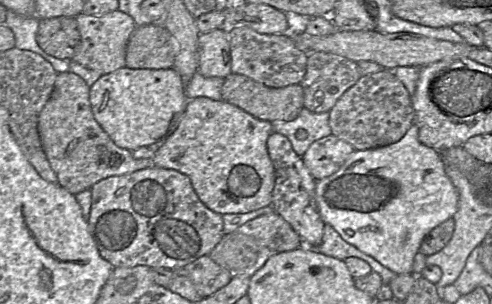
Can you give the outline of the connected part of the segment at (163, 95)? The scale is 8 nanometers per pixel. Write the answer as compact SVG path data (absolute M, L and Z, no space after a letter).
M124 66L112 73L102 75L90 87L89 99L92 113L110 139L120 148L134 151L147 145L160 146L180 124L188 101L185 84L186 82L174 68L130 69Z

